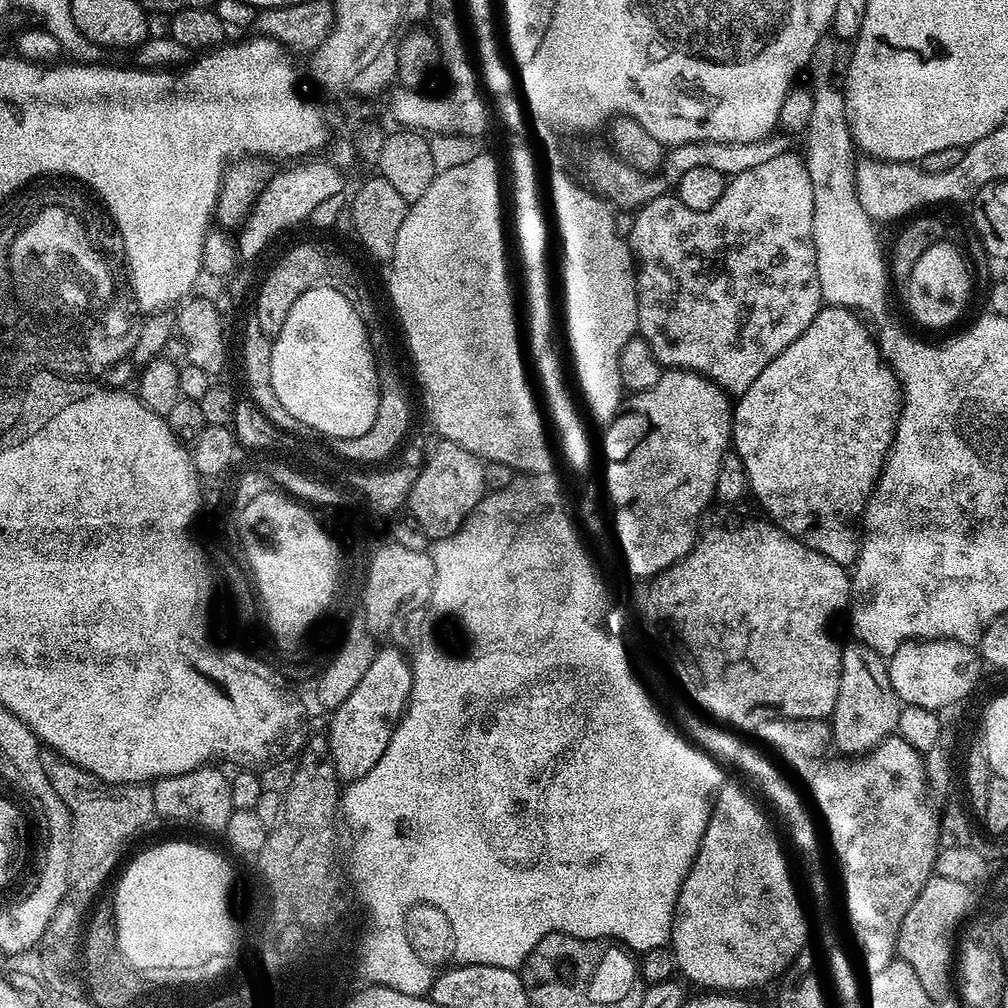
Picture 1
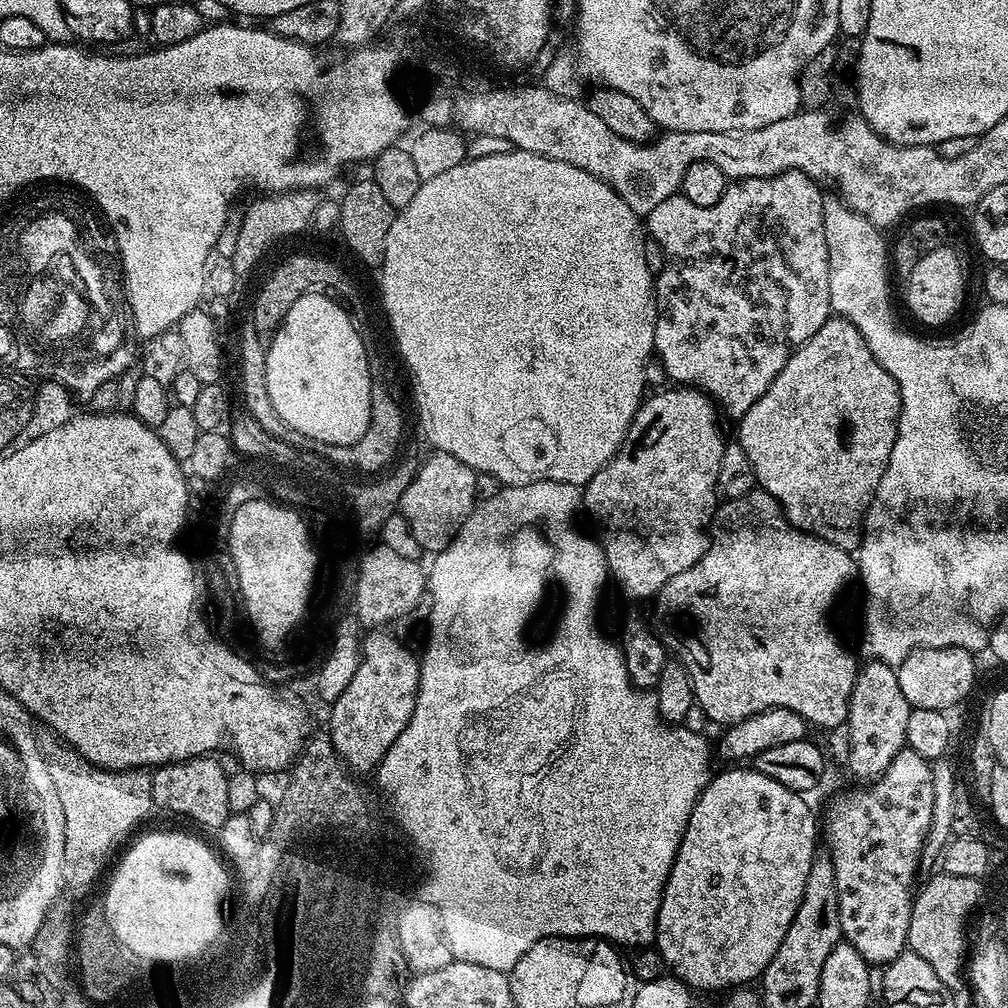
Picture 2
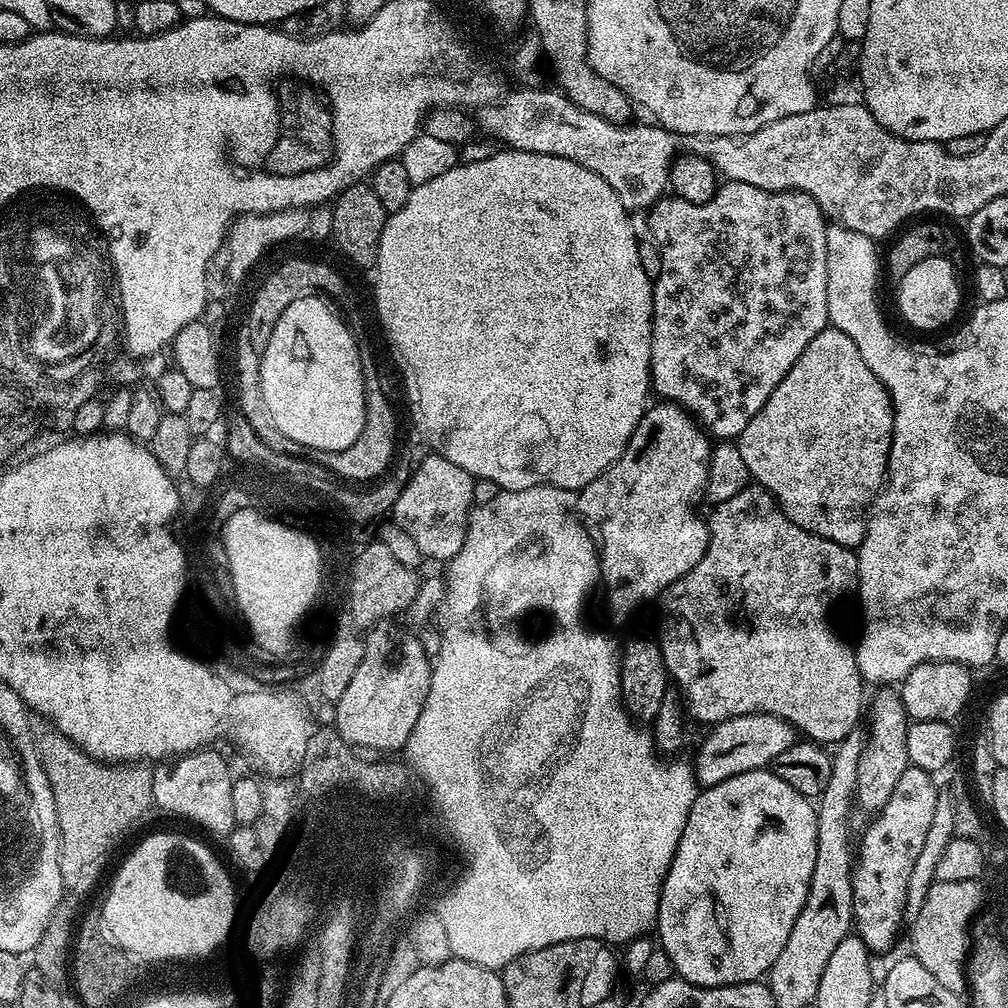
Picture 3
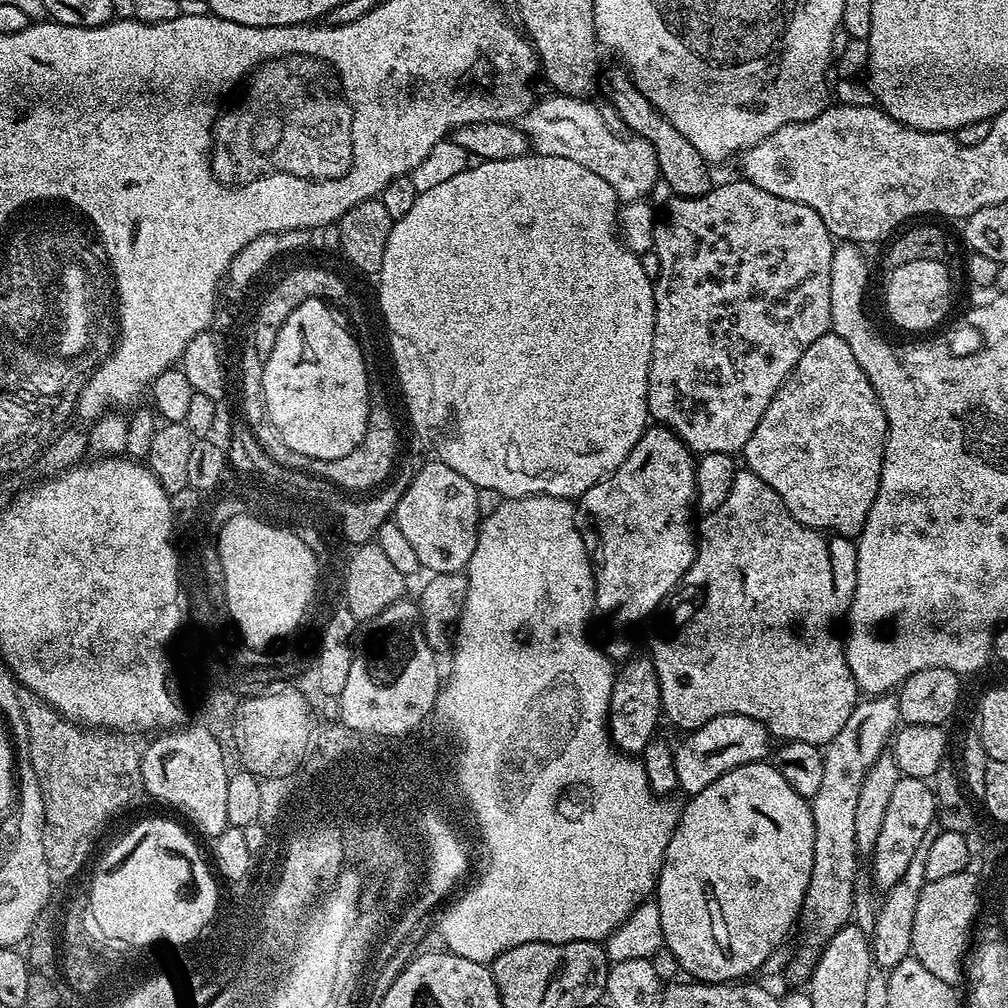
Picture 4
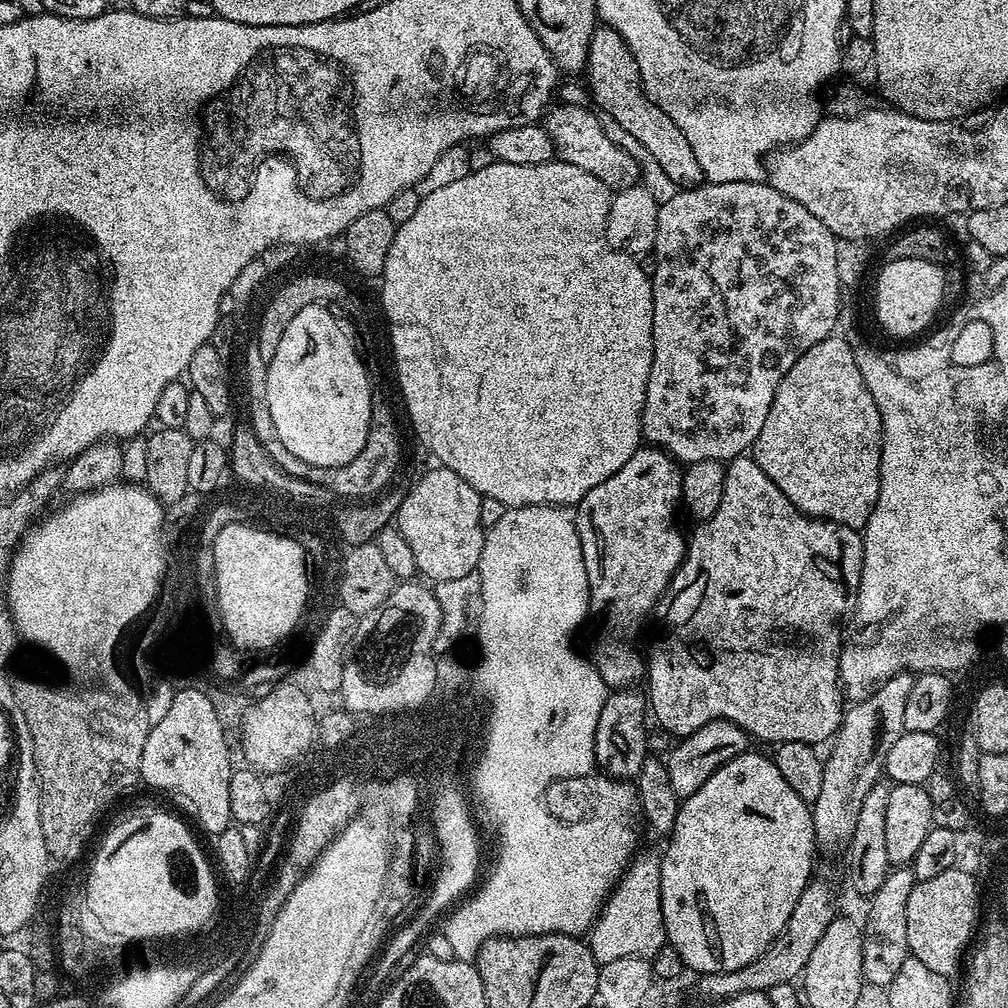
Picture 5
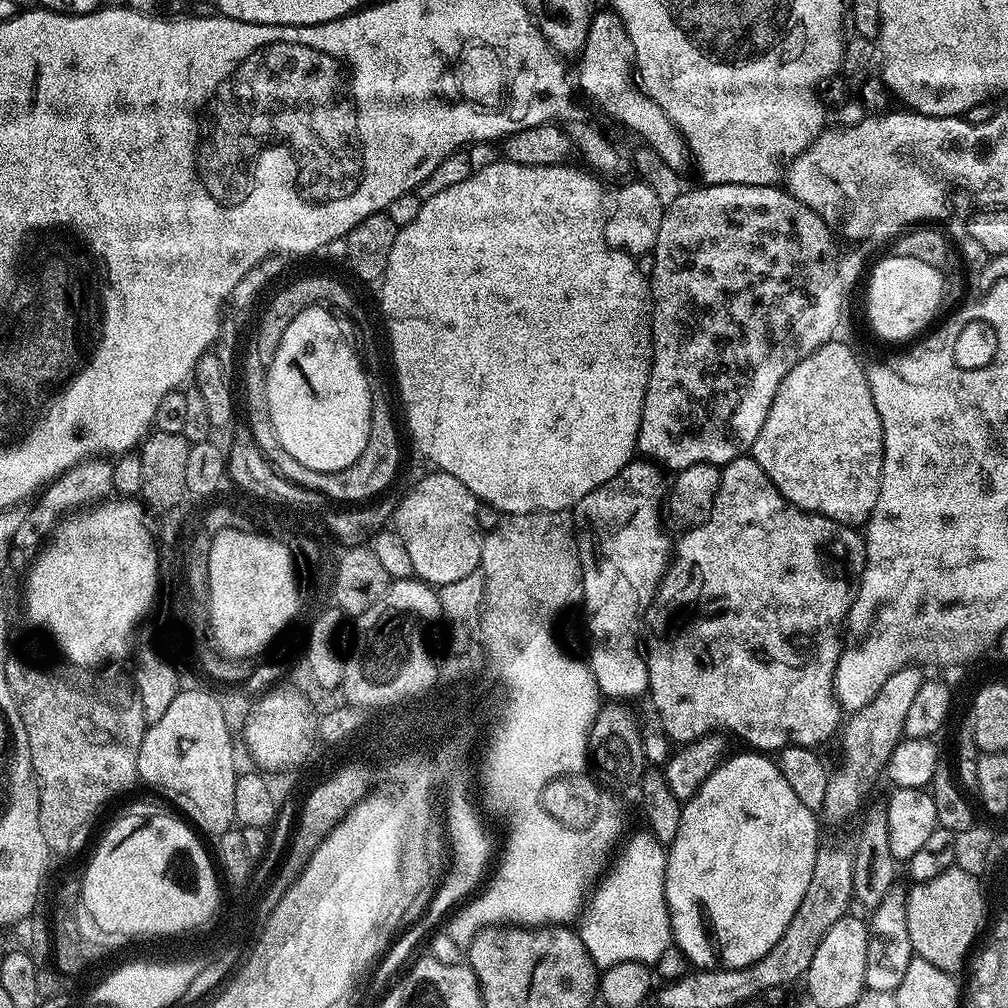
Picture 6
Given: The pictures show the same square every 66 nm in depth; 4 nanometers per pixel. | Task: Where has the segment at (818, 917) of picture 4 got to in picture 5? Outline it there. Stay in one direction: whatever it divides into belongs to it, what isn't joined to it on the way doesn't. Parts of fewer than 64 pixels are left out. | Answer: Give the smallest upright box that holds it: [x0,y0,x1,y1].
[810,672,915,853]

